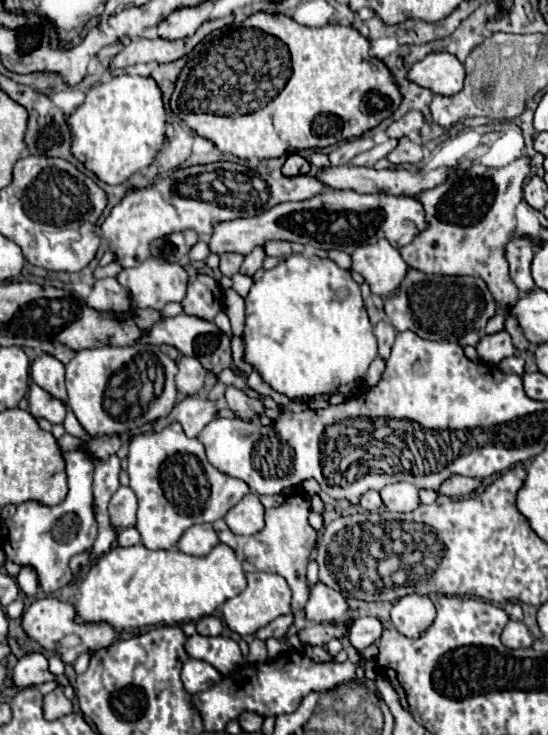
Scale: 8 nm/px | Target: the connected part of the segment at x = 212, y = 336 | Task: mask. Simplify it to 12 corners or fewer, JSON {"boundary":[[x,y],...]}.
{"boundary":[[162,318],[142,342],[170,344],[220,374],[232,366],[230,336],[214,322]]}

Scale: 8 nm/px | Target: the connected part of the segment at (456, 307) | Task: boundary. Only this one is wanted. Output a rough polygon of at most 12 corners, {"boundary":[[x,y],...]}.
{"boundary":[[408,268],[384,310],[400,332],[456,342],[496,302],[482,278]]}

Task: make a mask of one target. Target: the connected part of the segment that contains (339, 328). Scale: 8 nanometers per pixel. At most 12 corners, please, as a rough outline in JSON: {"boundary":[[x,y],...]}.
{"boundary":[[290,254],[244,346],[288,398],[360,380],[378,340],[350,270]]}

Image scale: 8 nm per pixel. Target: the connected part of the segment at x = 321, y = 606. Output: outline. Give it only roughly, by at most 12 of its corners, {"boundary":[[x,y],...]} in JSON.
{"boundary":[[318,582],[304,606],[314,624],[342,620],[348,602]]}

